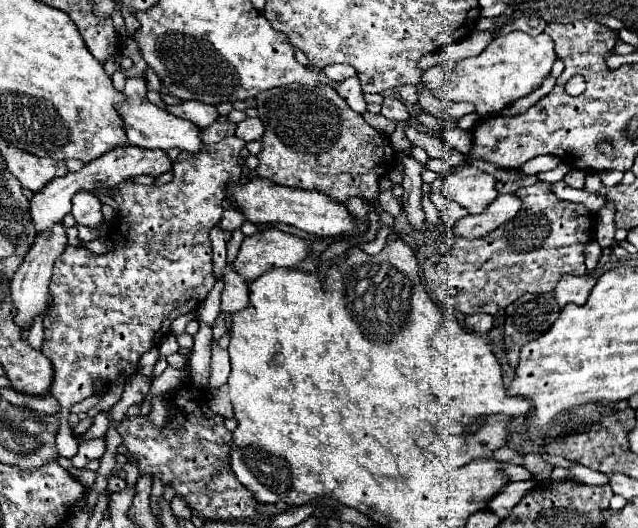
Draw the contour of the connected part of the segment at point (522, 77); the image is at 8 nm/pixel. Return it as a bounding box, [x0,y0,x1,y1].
[431,32,557,118]

